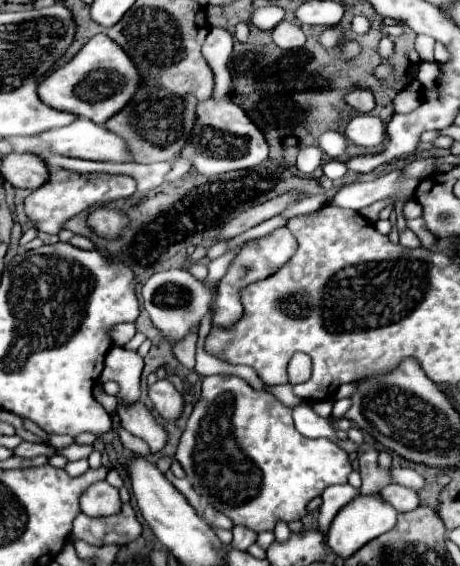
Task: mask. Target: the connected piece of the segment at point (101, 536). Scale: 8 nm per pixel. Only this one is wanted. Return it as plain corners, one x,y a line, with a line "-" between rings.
124,504
122,510
114,516
106,518
88,518
86,514
78,514
74,518
72,540
84,540
92,546
106,544
128,544
136,540
142,532
142,526
136,518
136,512
130,504

